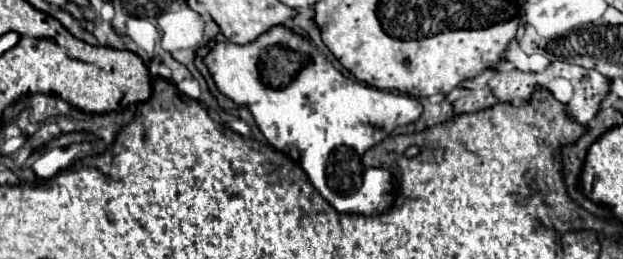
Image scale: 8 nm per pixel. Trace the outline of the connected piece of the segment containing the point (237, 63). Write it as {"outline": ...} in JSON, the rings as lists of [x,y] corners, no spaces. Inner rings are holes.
{"outline":[[[281,25],[269,29],[249,45],[235,45],[229,41],[217,43],[205,57],[205,65],[219,91],[235,103],[247,105],[267,141],[295,159],[305,173],[309,173],[309,169],[321,173],[325,165],[335,165],[333,155],[339,147],[349,147],[363,155],[377,141],[383,141],[395,127],[413,123],[423,113],[423,107],[415,97],[345,79],[329,59],[319,55],[309,39],[291,33]],[[265,45],[289,45],[289,49],[301,49],[301,53],[313,57],[313,65],[309,65],[289,89],[269,89],[269,85],[261,85],[261,77],[257,77],[257,61],[261,61],[261,49],[265,49]]]}

